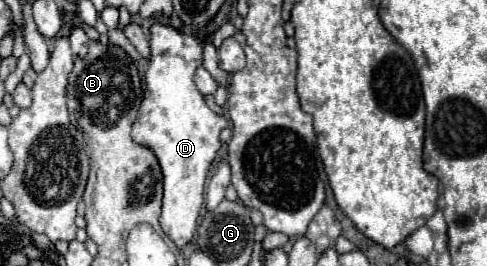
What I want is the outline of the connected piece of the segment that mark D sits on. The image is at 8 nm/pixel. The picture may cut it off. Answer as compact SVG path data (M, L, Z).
M156 22L150 28L150 62L146 70L146 90L132 138L152 148L164 174L164 200L160 226L164 234L182 248L196 232L200 208L204 204L204 182L222 142L220 132L228 126L226 116L212 112L194 84L194 70L202 64L202 42L170 26Z

